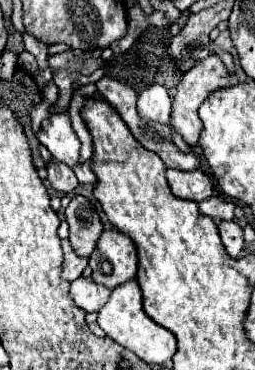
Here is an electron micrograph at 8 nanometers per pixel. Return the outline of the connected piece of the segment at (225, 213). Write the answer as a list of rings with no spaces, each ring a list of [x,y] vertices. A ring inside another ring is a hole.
[[[211,197],[211,199],[207,199],[207,201],[201,201],[201,203],[199,203],[199,209],[201,209],[205,215],[209,215],[211,219],[221,219],[221,221],[227,219],[227,221],[231,221],[231,219],[233,219],[233,209],[235,209],[235,205],[223,201],[221,197]]]

